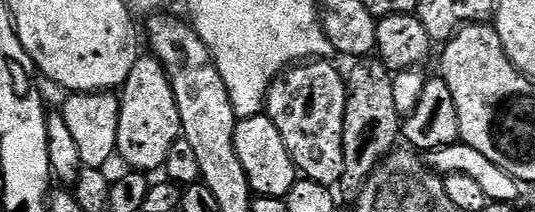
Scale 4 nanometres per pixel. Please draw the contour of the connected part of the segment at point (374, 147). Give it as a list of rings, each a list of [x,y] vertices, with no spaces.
[[[362,58],[351,70],[346,81],[346,109],[344,110],[344,166],[345,179],[361,186],[370,179],[379,164],[395,151],[400,140],[400,113],[392,95],[394,77],[389,68],[377,58]]]

